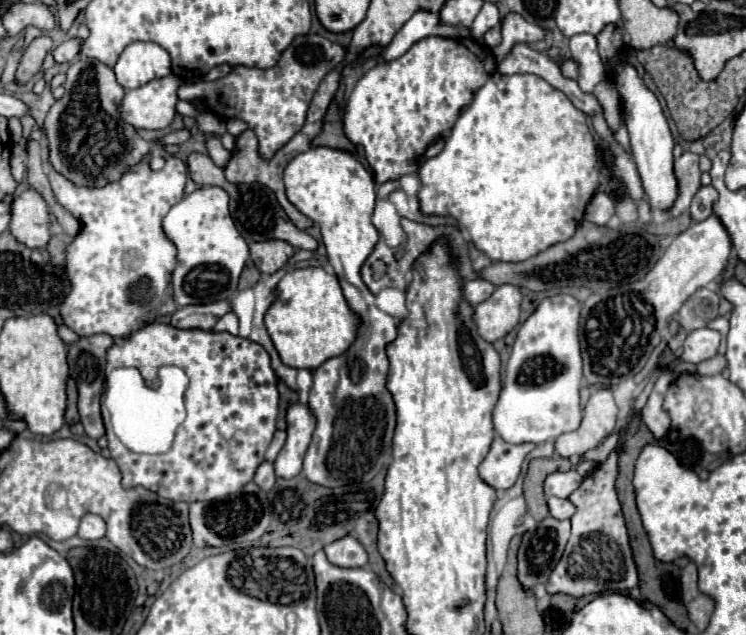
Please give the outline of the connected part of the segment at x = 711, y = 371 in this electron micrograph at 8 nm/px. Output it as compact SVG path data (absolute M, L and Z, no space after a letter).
M717 355L717 357L713 357L713 359L707 359L707 361L699 363L699 365L697 365L697 371L699 371L699 373L705 373L705 375L715 375L715 373L721 373L725 367L727 367L725 357L723 357L723 355Z

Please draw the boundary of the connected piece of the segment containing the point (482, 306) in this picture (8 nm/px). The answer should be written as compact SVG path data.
M501 285L489 299L479 303L473 313L479 335L493 343L505 337L519 323L521 293L515 285Z

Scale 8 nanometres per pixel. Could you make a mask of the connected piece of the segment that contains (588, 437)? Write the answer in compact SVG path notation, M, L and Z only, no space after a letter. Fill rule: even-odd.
M597 389L587 405L579 429L561 435L555 441L555 453L561 457L579 457L595 449L613 429L617 421L617 405L609 389Z

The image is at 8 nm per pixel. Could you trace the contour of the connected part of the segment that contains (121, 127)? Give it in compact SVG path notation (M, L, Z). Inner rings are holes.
M79 57L71 63L63 87L65 95L55 101L45 119L45 133L49 141L49 161L59 173L71 177L75 185L107 185L107 181L117 181L127 165L135 165L143 153L151 151L153 143L141 139L137 131L119 117L117 105L125 89L117 83L111 67L89 57Z

